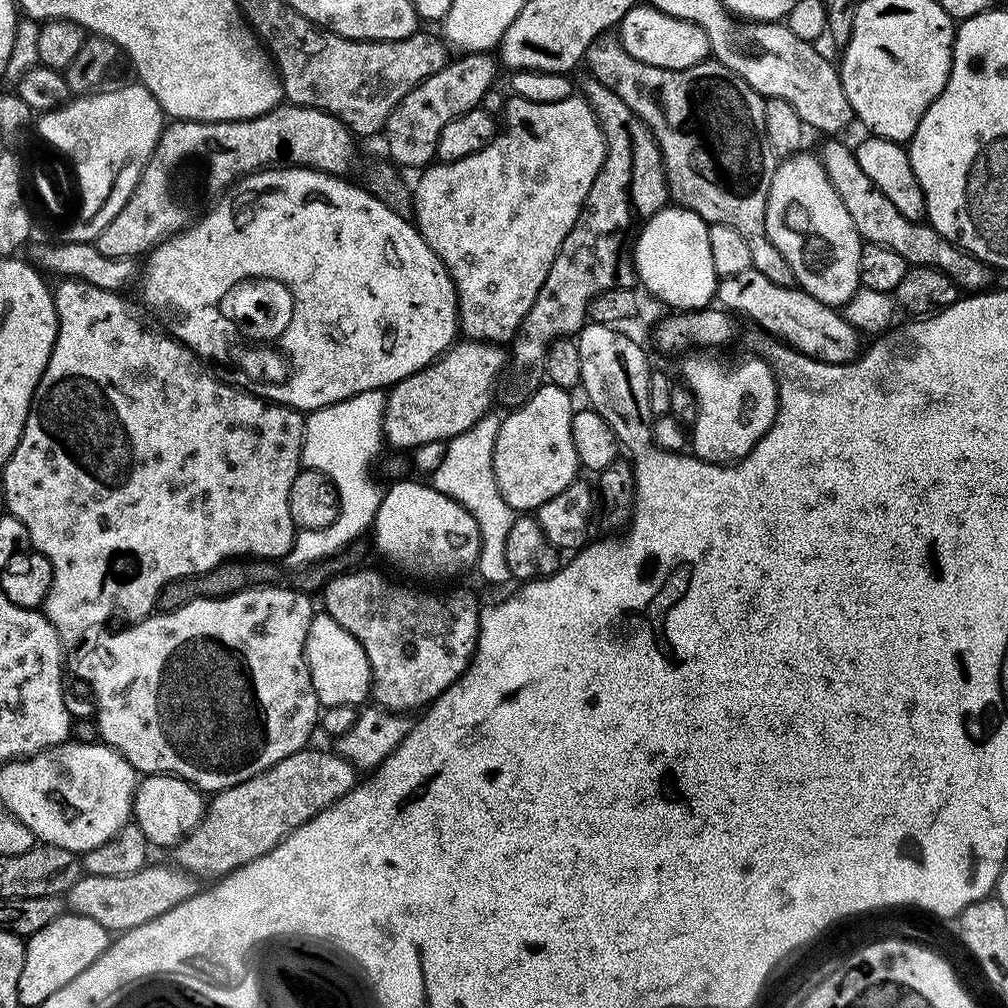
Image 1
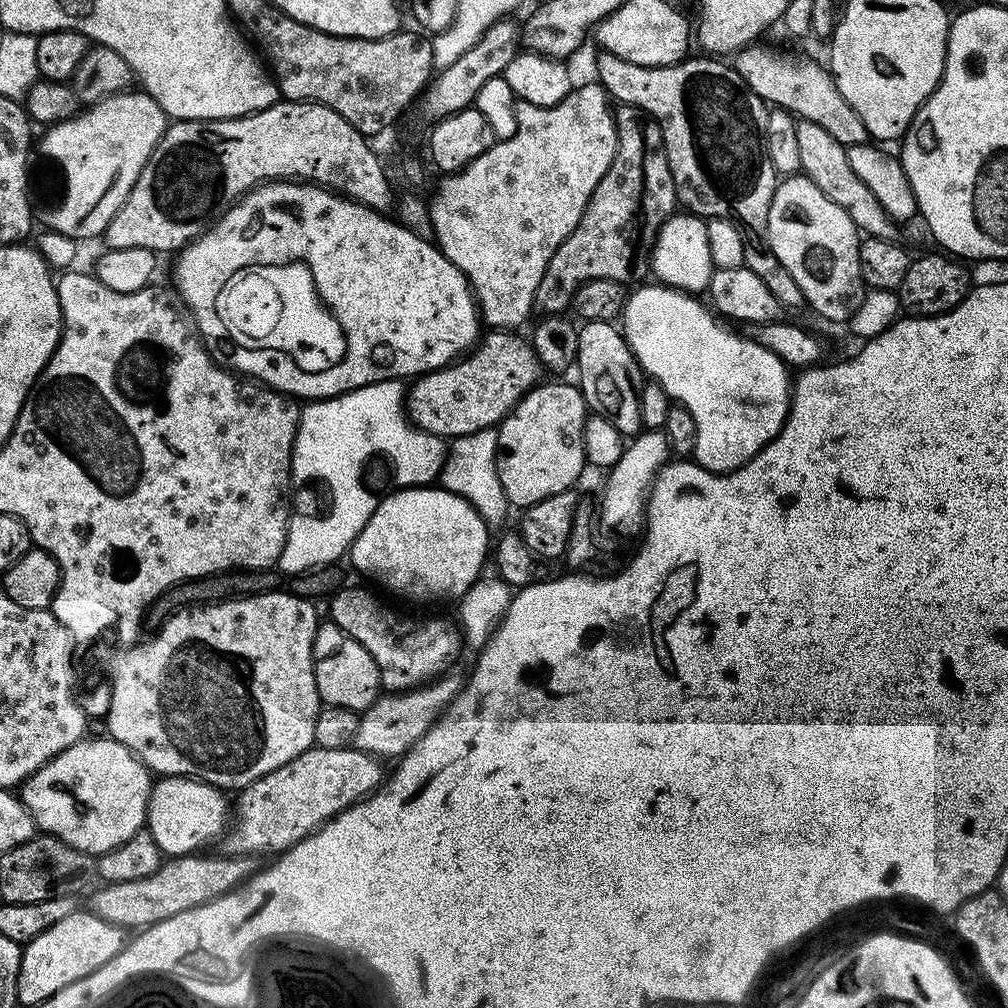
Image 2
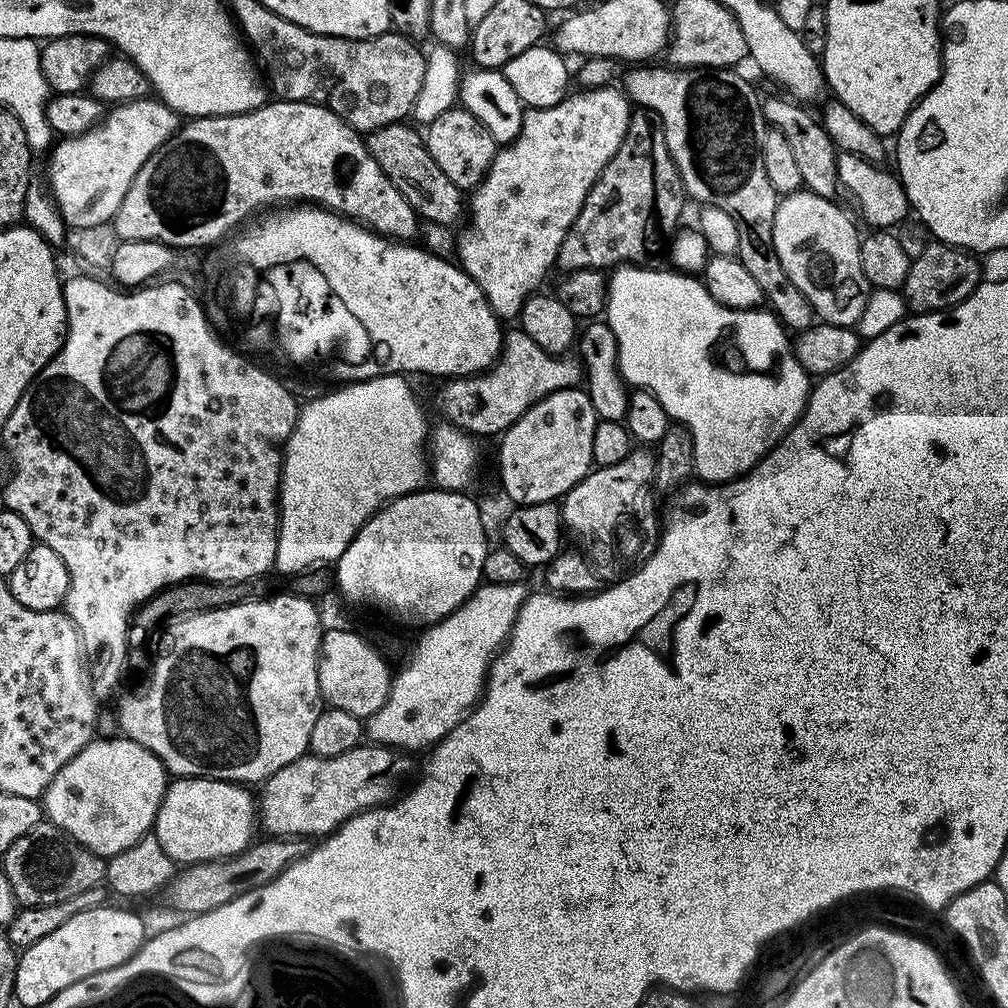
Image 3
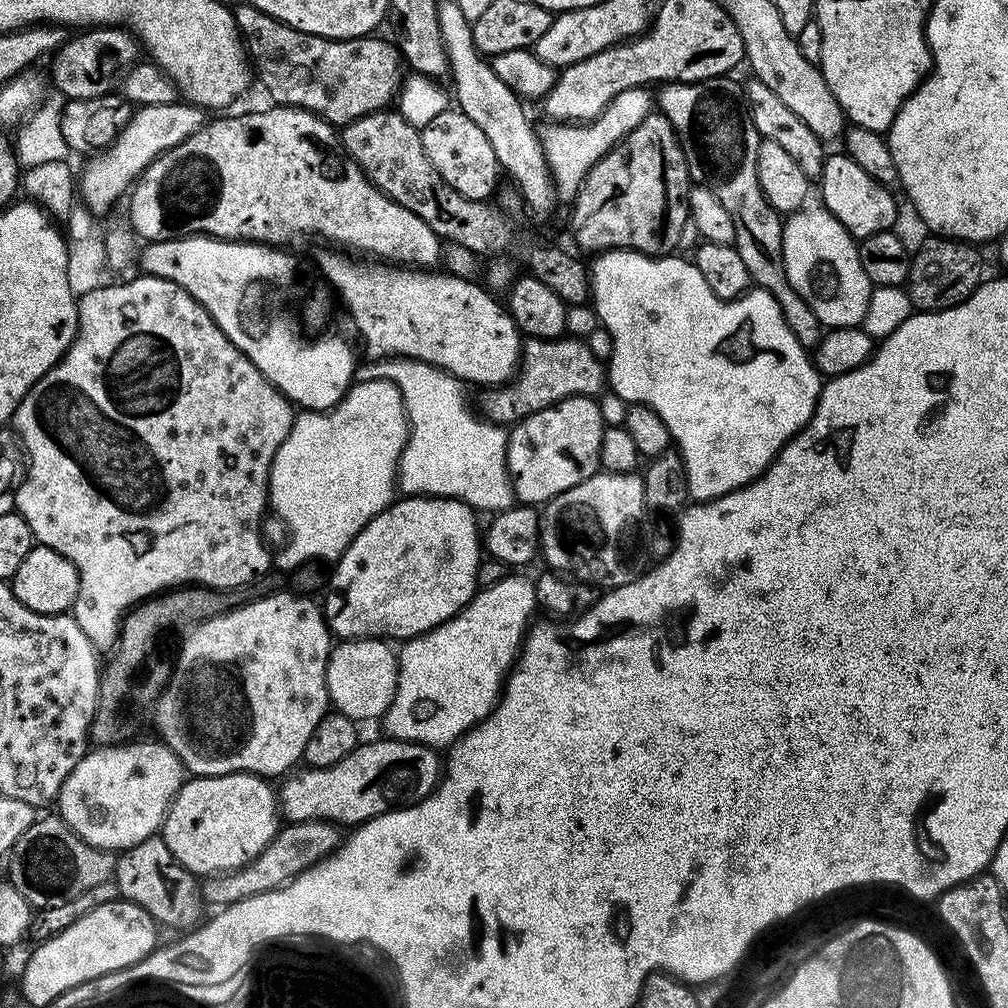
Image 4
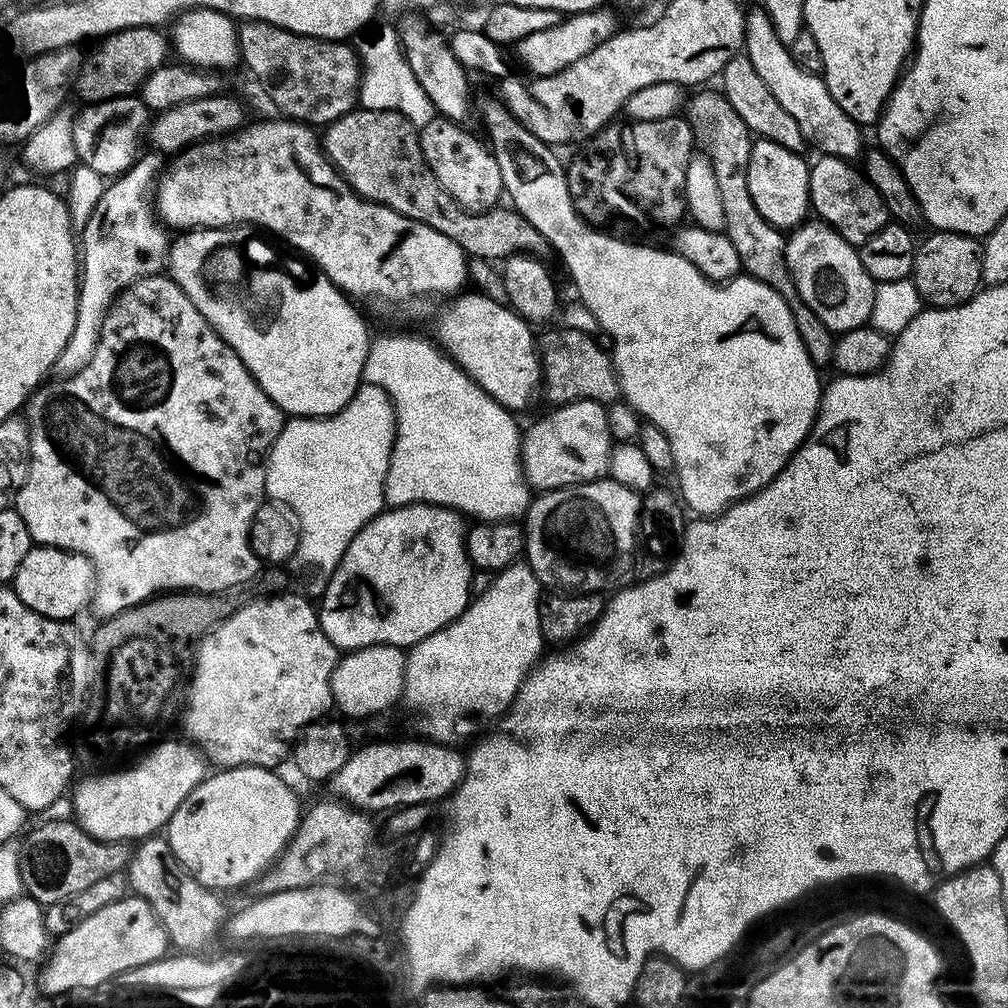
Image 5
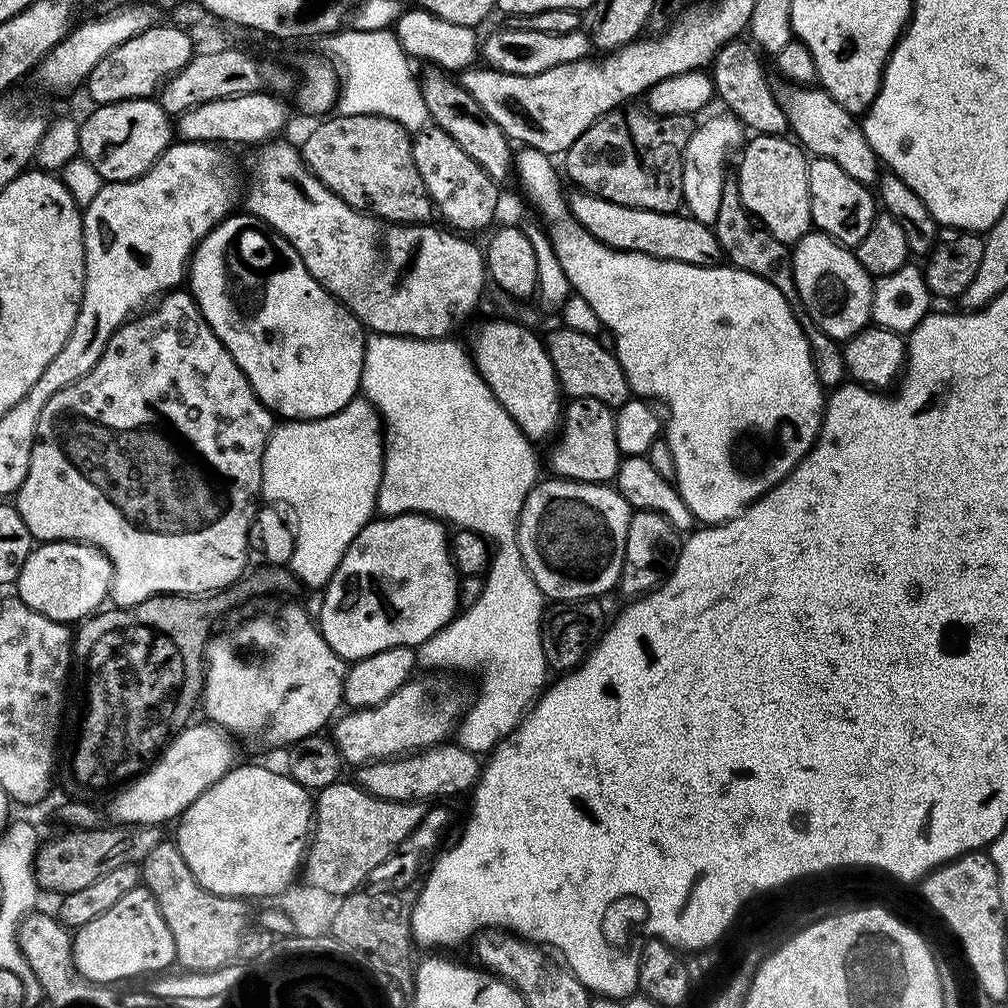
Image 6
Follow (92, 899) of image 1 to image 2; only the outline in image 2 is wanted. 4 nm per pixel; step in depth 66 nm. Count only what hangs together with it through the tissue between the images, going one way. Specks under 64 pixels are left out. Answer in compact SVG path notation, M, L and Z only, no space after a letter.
M189 854L168 858L161 863L160 868L154 873L141 880L134 882L118 882L117 884L105 883L93 898L91 907L97 916L101 916L106 922L116 924L125 930L143 930L149 924L157 924L174 914L182 914L186 910L196 908L199 904L209 904L211 900L217 900L227 892L233 891L241 882L247 881L253 875L254 867L247 855L240 854L228 856L200 856L204 854Z

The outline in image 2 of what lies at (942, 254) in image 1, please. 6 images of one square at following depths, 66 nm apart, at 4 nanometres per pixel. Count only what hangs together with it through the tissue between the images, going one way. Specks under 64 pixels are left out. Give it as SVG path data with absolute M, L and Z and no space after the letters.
M797 119L796 129L798 130L800 172L808 176L810 182L814 182L814 186L818 186L818 190L822 190L822 194L826 194L826 198L830 198L830 202L842 206L842 210L846 210L846 214L850 214L856 229L865 237L895 241L897 239L897 221L892 220L886 214L886 210L882 210L882 206L874 198L874 194L870 194L866 184L854 174L854 170L850 170L847 147L839 144L834 138L830 138L830 134L826 134L826 130L822 130L822 126L809 120Z

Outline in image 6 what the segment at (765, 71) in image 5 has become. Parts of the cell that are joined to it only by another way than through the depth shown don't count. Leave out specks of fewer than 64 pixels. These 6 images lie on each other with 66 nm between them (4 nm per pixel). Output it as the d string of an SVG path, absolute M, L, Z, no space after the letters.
M792 86L789 89L789 92L779 93L778 99L784 113L788 115L791 135L805 153L838 162L838 166L842 166L842 170L846 170L850 178L869 186L875 185L882 168L876 151L866 138L861 121L853 113L847 112L841 104L834 102L829 92L812 86Z

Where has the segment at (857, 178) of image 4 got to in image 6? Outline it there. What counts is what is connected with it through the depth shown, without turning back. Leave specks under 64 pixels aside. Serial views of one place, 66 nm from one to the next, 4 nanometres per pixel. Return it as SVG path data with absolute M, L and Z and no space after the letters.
M821 156L809 159L808 177L810 178L810 214L813 225L826 233L831 240L845 246L855 246L870 234L870 226L878 215L878 200L873 189L858 182L838 166Z

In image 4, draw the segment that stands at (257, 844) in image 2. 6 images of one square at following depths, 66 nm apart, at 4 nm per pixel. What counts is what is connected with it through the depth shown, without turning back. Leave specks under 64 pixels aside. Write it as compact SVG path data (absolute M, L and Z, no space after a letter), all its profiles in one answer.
M379 739L373 744L361 743L334 766L305 767L304 772L292 774L297 776L289 775L278 788L278 808L283 819L294 824L326 820L337 826L359 826L383 812L401 807L407 800L419 802L429 796L442 779L441 753L425 744Z

